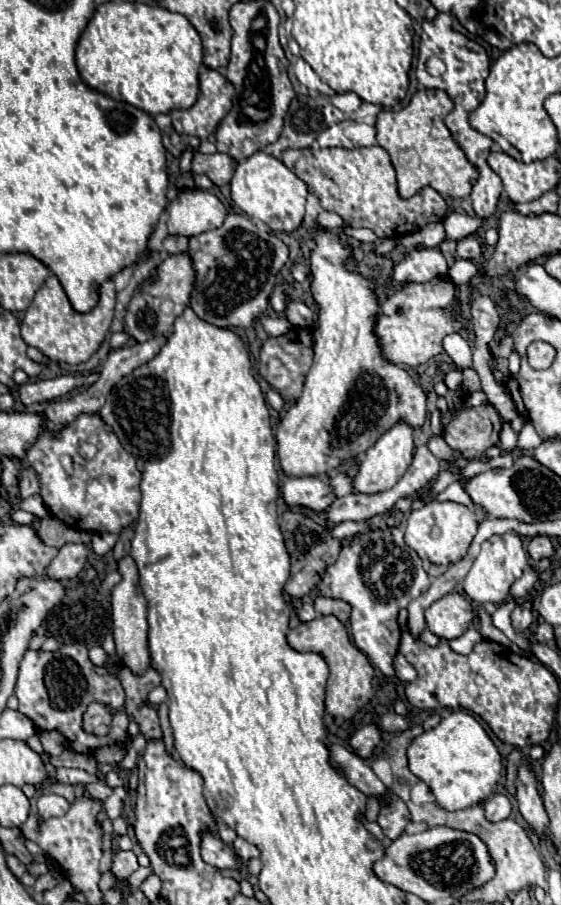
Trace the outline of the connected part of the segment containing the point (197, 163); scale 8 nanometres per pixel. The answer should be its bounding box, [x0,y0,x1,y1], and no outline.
[192,152,236,186]

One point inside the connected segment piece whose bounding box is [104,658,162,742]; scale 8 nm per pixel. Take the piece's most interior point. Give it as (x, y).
(138, 686)

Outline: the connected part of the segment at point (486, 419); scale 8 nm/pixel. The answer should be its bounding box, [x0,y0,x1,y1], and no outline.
[444,402,502,470]

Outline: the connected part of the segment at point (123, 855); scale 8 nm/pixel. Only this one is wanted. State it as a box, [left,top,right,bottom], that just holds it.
[112,850,138,880]

